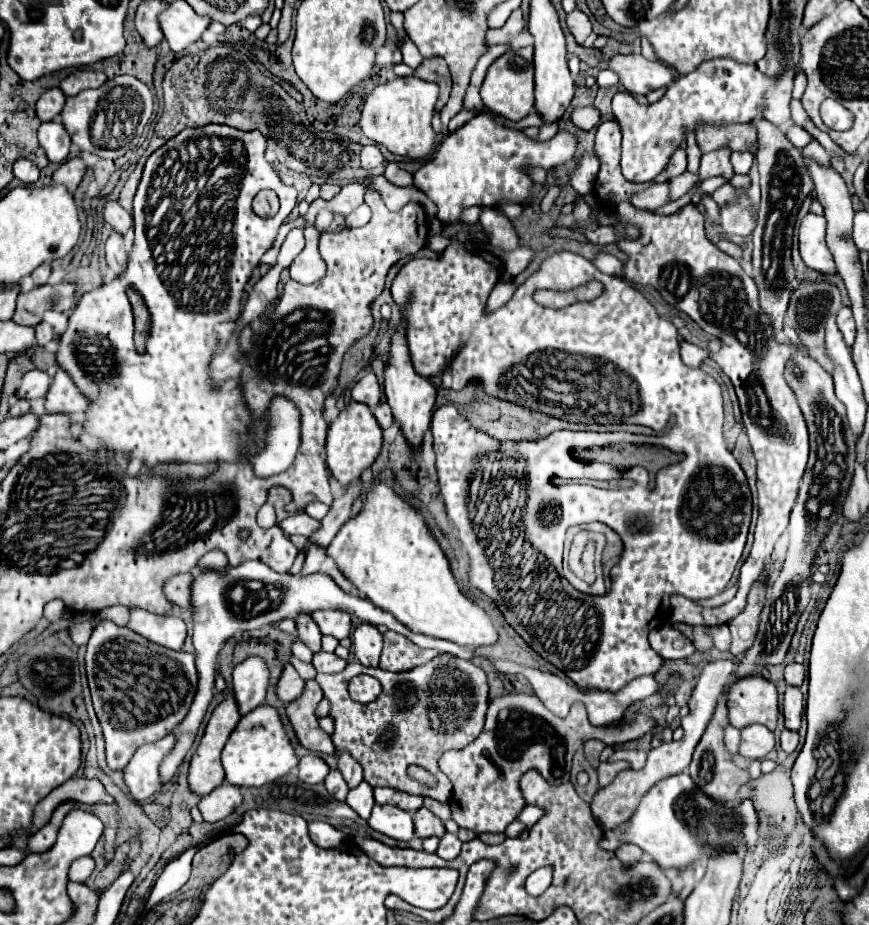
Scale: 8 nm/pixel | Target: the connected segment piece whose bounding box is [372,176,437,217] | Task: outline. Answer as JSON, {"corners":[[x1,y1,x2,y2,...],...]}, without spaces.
{"corners":[[376,176,372,180,374,188,380,190,380,194,384,196,384,202,390,210,400,210,402,206,406,206,408,202,418,202,422,204,423,208,427,211,430,217,435,217,437,213,437,208,435,204,424,194,420,192,418,188,414,186,406,186,406,188,400,188,400,186,394,186,390,184,384,176]]}

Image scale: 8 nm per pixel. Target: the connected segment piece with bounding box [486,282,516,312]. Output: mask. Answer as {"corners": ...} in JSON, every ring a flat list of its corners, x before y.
{"corners":[[514,282,498,284,498,286,492,290,490,298,488,298,488,306,486,306,486,310,488,310,488,312,494,312,494,310,498,310,500,306,504,306,504,304,506,304,506,302,512,298,514,290,516,290]]}

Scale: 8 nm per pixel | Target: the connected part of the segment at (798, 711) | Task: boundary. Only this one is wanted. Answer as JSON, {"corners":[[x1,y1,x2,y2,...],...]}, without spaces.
{"corners":[[794,686,786,688,782,708,784,708,782,712,784,712,786,730,798,730,800,718,802,718,802,712,804,712,804,696,802,696,800,688,794,688]]}

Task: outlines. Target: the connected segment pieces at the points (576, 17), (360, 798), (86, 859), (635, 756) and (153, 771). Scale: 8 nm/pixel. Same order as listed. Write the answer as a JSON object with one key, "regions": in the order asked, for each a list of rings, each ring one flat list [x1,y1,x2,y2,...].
{"regions":[[[572,10,568,16,566,16,566,26,570,30,570,34,574,36,574,40,580,44,588,38,588,34,592,32,592,24,590,24,590,18,580,12,580,10]],[[362,782,356,790,350,790,348,792,348,798,346,798,346,804,356,814,360,814,360,818,368,820,370,818,370,812,372,812,372,806,376,804,374,802,374,796,372,796,372,786,368,786,366,782]],[[82,856,70,864,68,874,72,882,84,882,92,874,92,870,94,870,94,860,90,856]],[[640,748,634,750,616,750,610,756,610,762,618,762,618,760,626,760,630,764,630,770,640,770,646,762,646,752]],[[168,734,166,738,146,744,136,750,124,769,124,781,130,794,138,802,150,800,160,790,160,776,158,766,162,758,172,750,174,736]]]}

